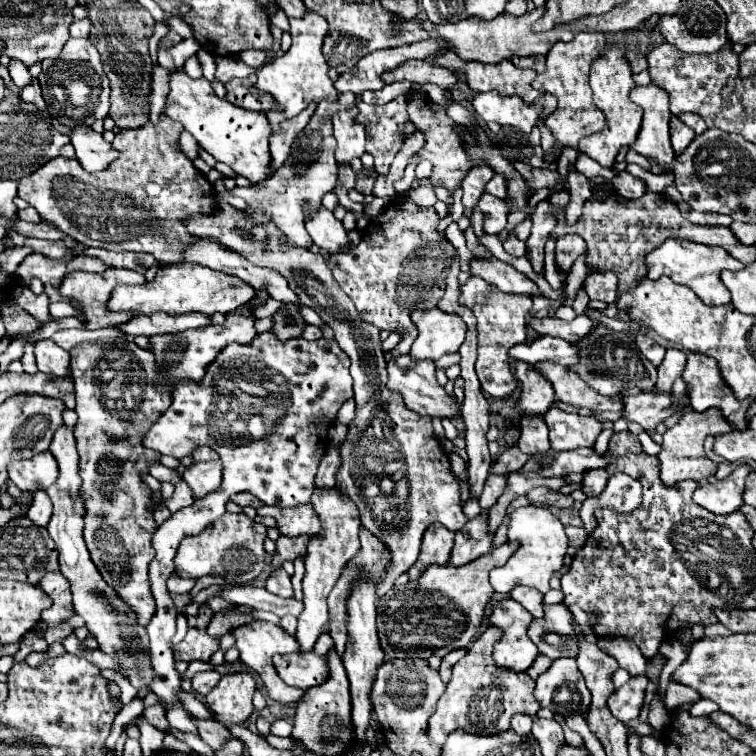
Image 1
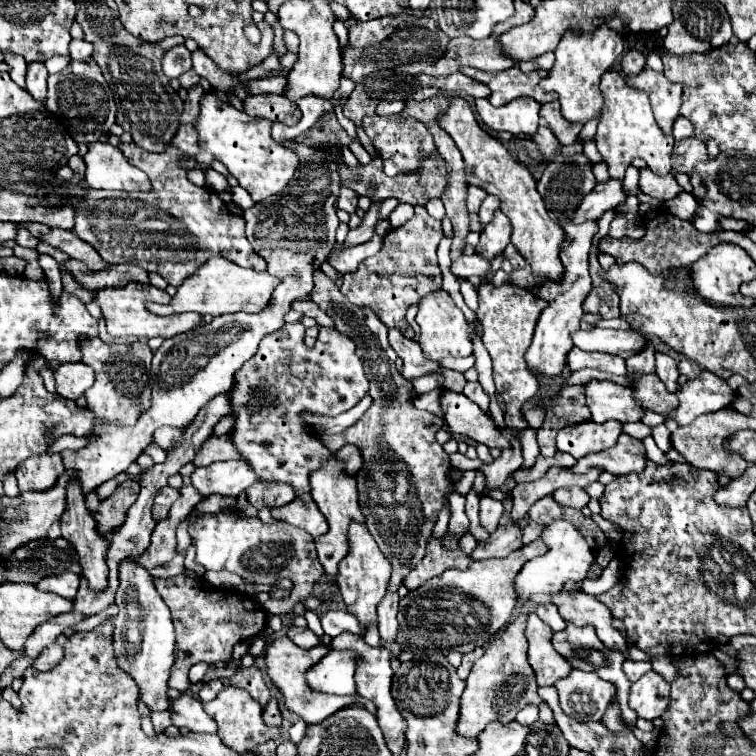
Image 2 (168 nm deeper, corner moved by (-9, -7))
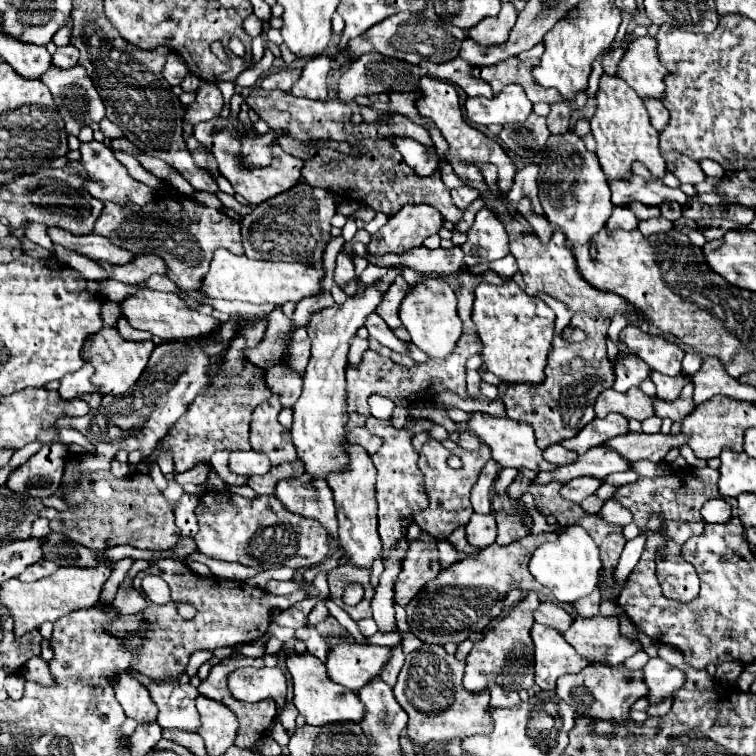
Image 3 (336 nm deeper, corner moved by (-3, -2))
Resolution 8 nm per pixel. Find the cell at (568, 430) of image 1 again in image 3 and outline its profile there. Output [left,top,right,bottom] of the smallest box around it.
[559,412,629,454]

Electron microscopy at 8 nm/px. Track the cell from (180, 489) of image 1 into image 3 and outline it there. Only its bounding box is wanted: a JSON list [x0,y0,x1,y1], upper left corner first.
[61,472,179,550]

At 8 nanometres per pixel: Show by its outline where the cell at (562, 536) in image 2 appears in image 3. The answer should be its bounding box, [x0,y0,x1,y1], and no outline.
[529,526,601,602]

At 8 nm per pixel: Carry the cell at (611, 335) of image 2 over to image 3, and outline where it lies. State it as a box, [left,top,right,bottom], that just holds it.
[619,324,683,376]

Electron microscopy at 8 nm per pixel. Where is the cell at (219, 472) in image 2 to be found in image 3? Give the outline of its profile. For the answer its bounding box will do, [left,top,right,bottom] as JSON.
[229,452,271,476]

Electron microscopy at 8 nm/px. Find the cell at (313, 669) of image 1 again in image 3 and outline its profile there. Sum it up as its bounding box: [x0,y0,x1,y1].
[327,640,389,692]

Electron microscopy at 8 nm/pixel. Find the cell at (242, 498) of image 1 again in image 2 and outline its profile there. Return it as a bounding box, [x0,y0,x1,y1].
[247,483,295,509]

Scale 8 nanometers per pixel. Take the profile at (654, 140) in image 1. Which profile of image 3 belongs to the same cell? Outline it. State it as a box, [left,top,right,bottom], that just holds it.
[617,36,667,100]

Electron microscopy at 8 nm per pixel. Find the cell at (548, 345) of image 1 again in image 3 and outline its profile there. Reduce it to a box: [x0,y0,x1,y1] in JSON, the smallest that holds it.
[613,354,649,390]

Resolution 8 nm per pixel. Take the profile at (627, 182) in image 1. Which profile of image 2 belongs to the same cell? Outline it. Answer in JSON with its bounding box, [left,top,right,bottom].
[639,169,683,201]

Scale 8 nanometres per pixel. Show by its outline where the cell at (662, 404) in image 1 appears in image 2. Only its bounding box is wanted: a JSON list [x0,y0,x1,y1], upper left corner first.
[667,369,735,425]

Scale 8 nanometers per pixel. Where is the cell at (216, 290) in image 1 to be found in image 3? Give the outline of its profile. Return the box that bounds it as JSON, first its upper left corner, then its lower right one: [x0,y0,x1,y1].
[199,248,323,304]

